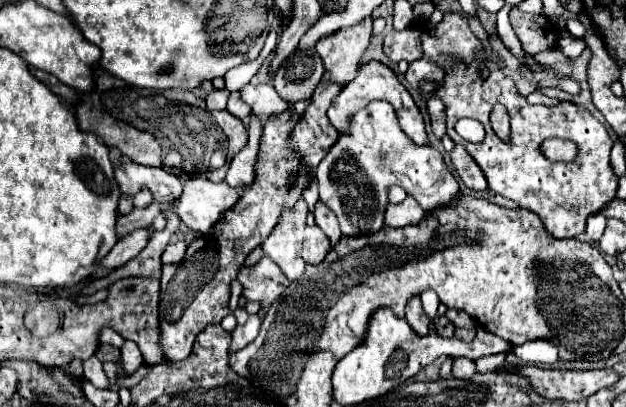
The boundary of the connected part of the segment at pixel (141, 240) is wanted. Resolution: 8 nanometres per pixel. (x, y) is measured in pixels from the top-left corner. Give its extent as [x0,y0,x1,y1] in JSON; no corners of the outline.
[99,229,147,269]

